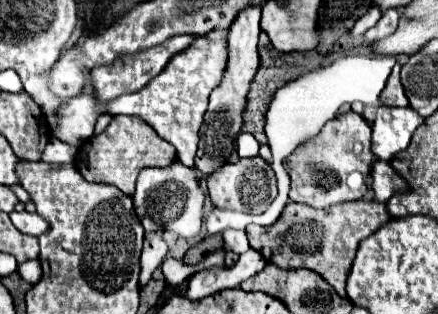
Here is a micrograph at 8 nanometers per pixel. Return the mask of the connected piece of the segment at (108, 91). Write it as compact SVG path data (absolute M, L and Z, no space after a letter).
M181 34L181 36L173 36L167 42L163 42L161 46L153 46L149 50L143 50L139 54L127 54L121 56L119 60L115 60L111 66L99 66L93 68L91 76L93 76L93 88L95 88L95 96L99 102L103 100L113 100L121 94L133 94L141 88L145 88L169 62L169 58L173 58L175 54L183 52L185 48L189 48L189 44L193 44L193 34Z

